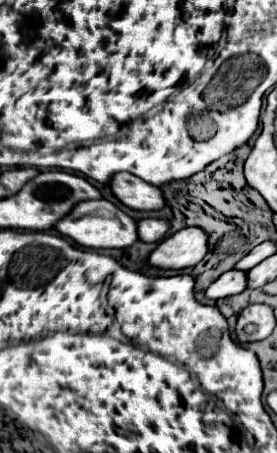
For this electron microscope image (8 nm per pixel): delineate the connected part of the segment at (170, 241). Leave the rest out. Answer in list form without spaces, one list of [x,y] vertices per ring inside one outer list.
[[[186,227],[168,235],[154,251],[150,251],[146,263],[158,269],[186,269],[194,267],[206,253],[206,233],[198,227]]]

